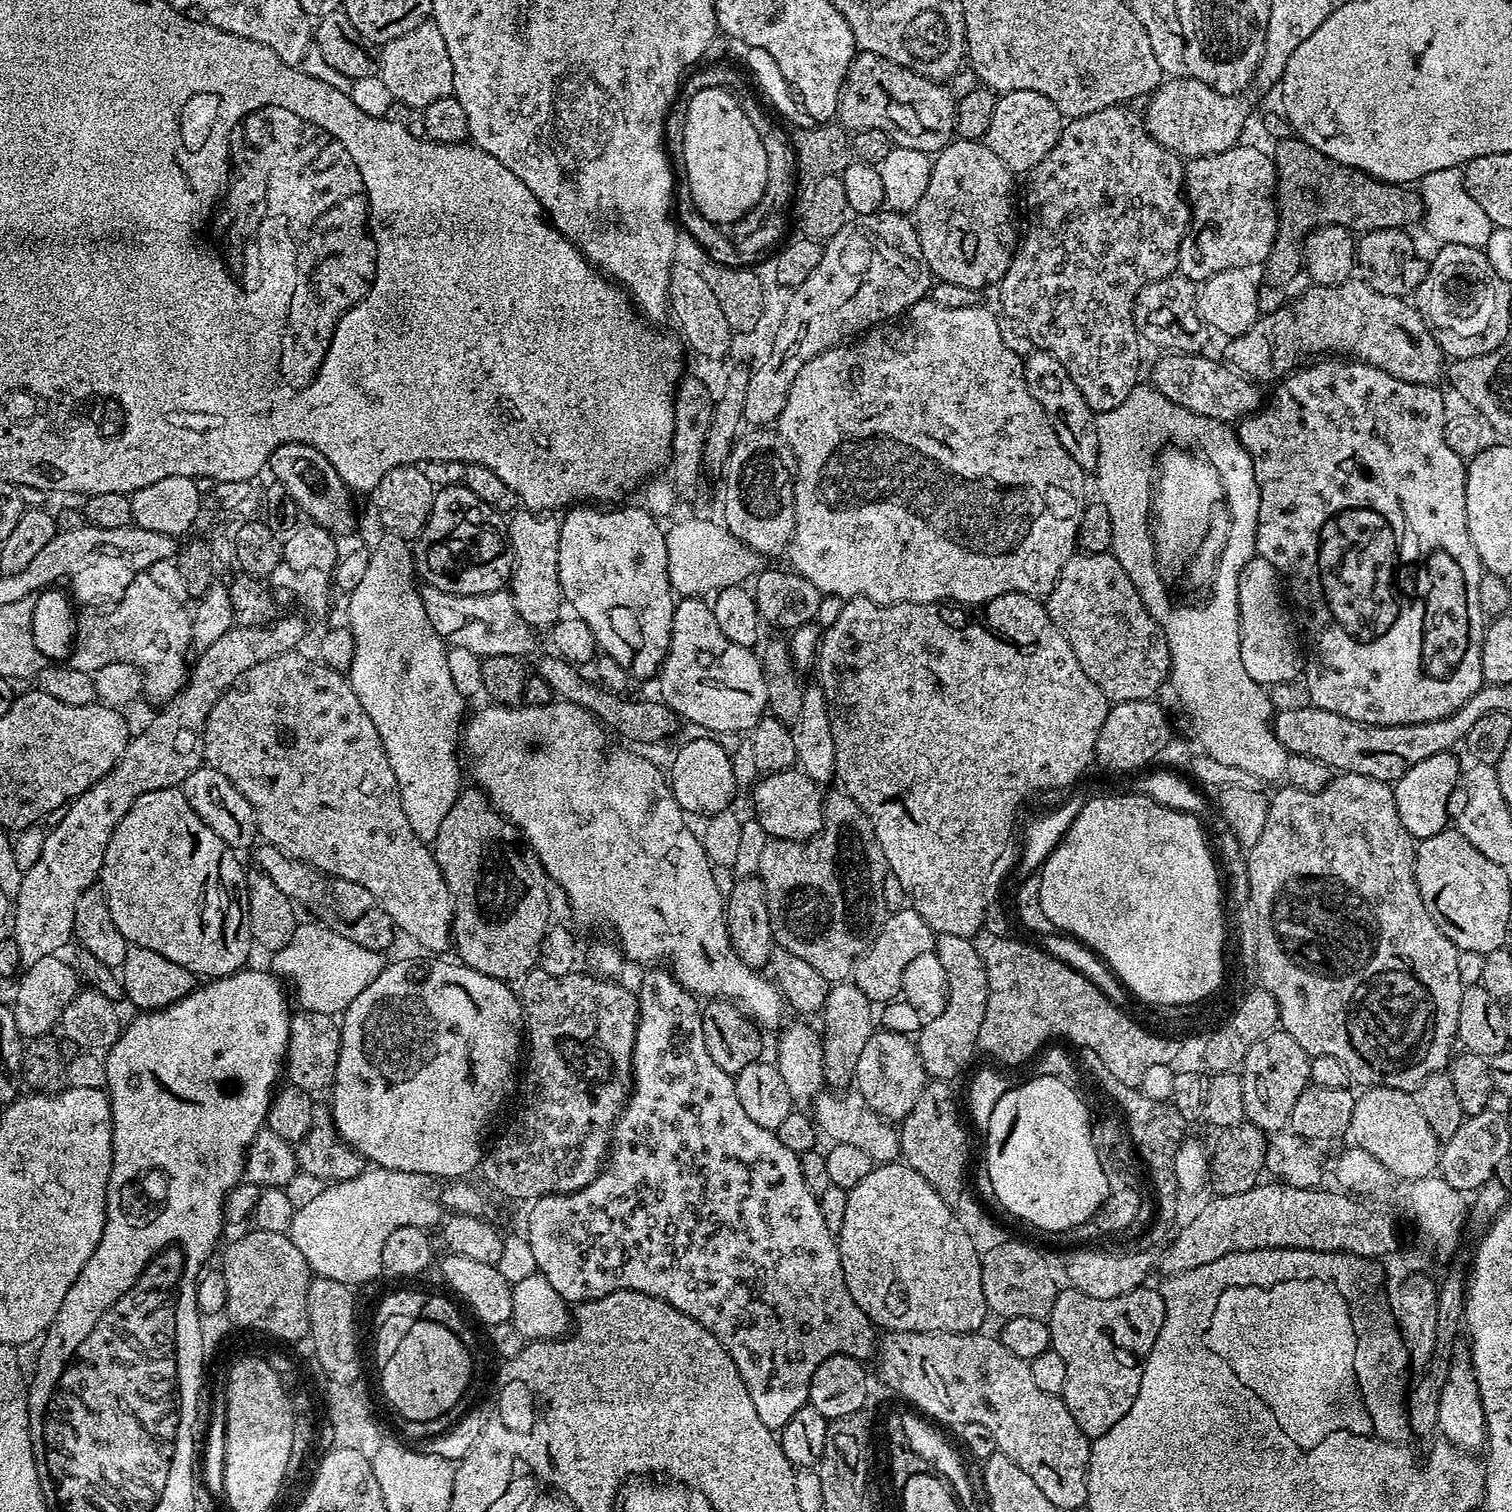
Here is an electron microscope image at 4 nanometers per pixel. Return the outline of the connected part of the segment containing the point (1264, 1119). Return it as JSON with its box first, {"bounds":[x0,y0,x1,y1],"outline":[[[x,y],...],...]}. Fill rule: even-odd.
{"bounds":[1239,1030,1311,1134],"outline":[[[1277,1030],[1259,1039],[1250,1050],[1246,1052],[1246,1058],[1239,1068],[1243,1088],[1243,1110],[1245,1121],[1258,1126],[1266,1134],[1283,1131],[1292,1119],[1294,1105],[1301,1096],[1302,1090],[1309,1087],[1311,1056],[1299,1046],[1288,1032]]]}

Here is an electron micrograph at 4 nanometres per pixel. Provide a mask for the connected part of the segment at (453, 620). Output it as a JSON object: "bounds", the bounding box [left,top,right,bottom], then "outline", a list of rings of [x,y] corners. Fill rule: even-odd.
{"bounds":[420,586,537,658],"outline":[[[427,586],[420,588],[426,614],[432,619],[434,630],[439,636],[456,636],[456,644],[475,658],[486,656],[527,657],[527,652],[536,648],[537,633],[518,614],[511,591],[501,590],[490,594],[450,594]]]}

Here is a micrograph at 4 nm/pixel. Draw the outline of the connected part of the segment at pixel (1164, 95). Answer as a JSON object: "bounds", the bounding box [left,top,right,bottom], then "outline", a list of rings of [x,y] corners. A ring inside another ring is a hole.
{"bounds":[1143,78,1248,158],"outline":[[[1168,78],[1147,97],[1148,109],[1143,109],[1144,125],[1162,146],[1181,158],[1209,156],[1230,150],[1241,143],[1244,123],[1248,120],[1248,104],[1243,95],[1224,96],[1206,82],[1194,78]]]}

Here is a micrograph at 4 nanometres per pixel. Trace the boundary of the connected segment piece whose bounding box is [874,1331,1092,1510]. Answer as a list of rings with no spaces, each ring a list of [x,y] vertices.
[[[890,1332],[879,1337],[874,1361],[880,1367],[880,1376],[901,1396],[909,1400],[917,1413],[941,1420],[944,1424],[959,1426],[966,1422],[978,1422],[994,1434],[999,1452],[1006,1454],[1030,1478],[1034,1478],[1038,1490],[1054,1502],[1057,1510],[1064,1508],[1083,1509],[1088,1502],[1088,1463],[1092,1445],[1089,1437],[1078,1430],[1070,1410],[1066,1410],[1060,1396],[1051,1396],[1038,1390],[1030,1374],[1027,1360],[1010,1354],[995,1335],[984,1336],[979,1332]]]

